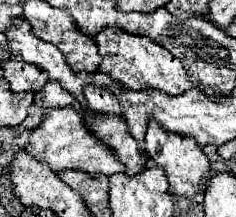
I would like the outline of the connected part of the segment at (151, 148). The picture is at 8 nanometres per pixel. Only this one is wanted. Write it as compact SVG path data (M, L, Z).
M149 121L147 125L147 137L145 137L145 149L149 157L163 167L167 181L169 181L169 193L171 195L183 195L193 197L199 191L201 179L209 173L209 159L197 145L197 141L191 141L191 137L175 137L175 133L163 133L155 121Z

